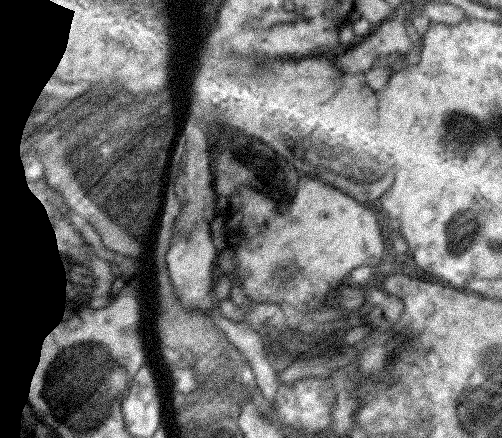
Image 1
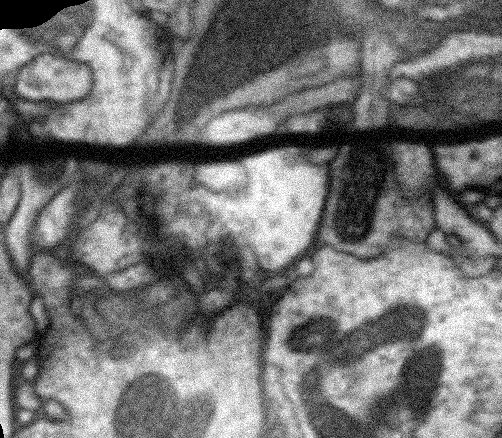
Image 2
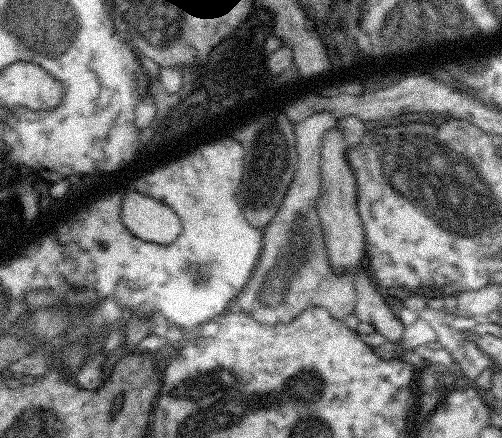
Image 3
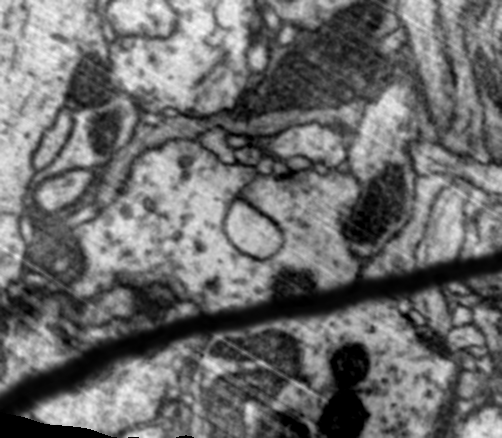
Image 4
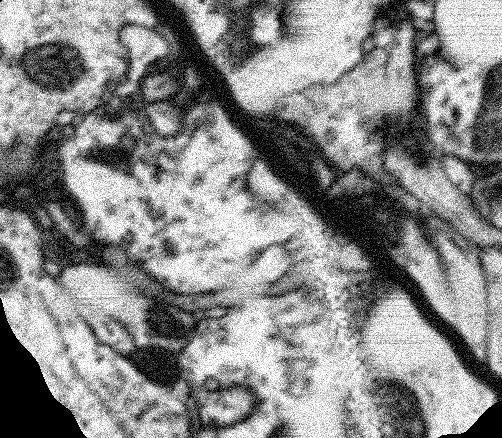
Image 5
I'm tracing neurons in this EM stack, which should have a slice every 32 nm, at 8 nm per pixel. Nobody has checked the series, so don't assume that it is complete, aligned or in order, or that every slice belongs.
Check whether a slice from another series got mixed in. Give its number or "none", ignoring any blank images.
none

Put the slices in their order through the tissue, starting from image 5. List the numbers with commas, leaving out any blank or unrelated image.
5, 4, 3, 2, 1

